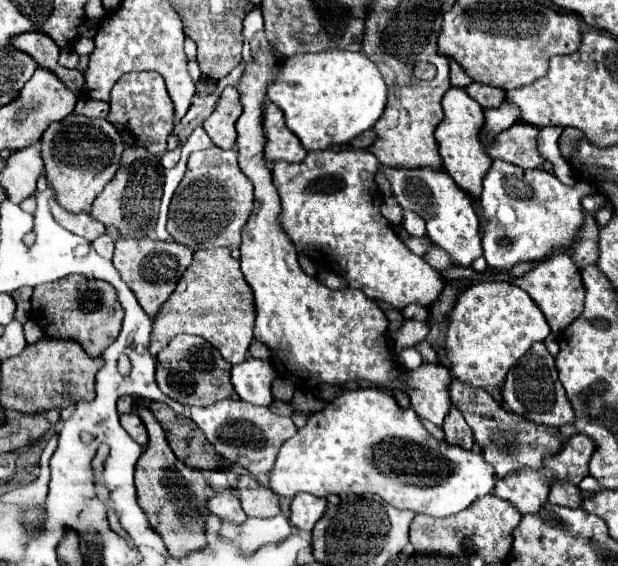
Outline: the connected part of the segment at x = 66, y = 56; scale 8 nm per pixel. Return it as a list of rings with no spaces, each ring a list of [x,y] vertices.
[[[65,49],[65,51],[61,51],[61,57],[59,57],[59,63],[63,65],[63,67],[69,67],[69,69],[75,69],[77,67],[77,61],[79,61],[79,55],[73,51],[73,49]]]

